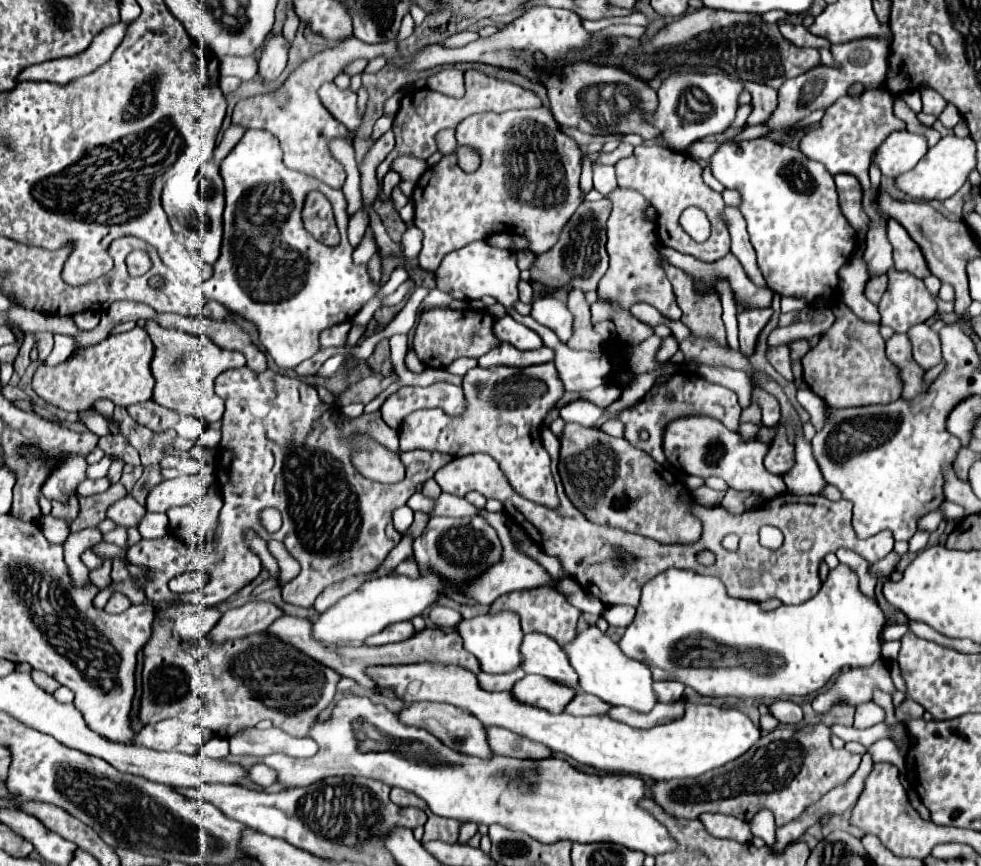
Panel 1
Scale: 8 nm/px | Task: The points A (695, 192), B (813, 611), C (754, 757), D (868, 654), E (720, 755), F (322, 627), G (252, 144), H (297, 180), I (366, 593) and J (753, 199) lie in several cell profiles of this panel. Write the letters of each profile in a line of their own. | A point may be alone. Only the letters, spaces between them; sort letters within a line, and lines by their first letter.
A
B D
C
E
F I
G H
J

